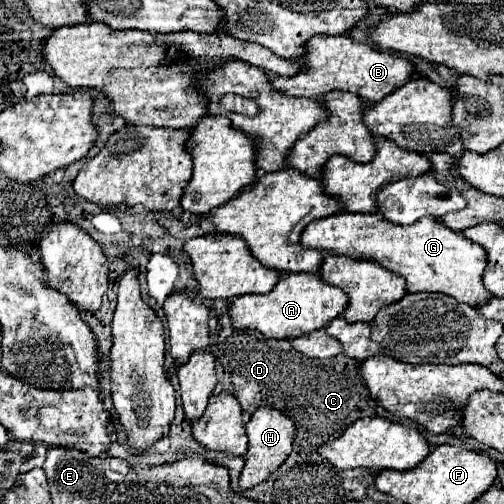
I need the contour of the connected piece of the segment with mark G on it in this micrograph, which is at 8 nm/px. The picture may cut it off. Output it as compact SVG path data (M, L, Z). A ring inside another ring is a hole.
M338 213L312 221L302 233L304 247L318 247L324 253L348 255L352 259L374 259L382 267L402 275L406 279L408 293L444 293L452 295L456 301L464 301L472 307L482 307L492 299L490 291L482 283L482 273L488 263L484 247L456 233L436 217L420 219L412 225L394 225L388 223L380 213Z

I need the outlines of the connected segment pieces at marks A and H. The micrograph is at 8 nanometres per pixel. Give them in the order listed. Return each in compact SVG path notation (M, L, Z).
M282 273L278 285L266 295L240 295L230 303L230 317L238 329L256 329L266 337L296 339L324 329L348 307L348 295L314 273Z
M260 407L252 415L252 419L246 423L246 431L248 431L250 441L248 441L248 449L246 449L246 465L244 465L242 477L240 477L242 489L250 489L250 487L266 481L288 459L288 455L292 453L296 425L280 409Z

